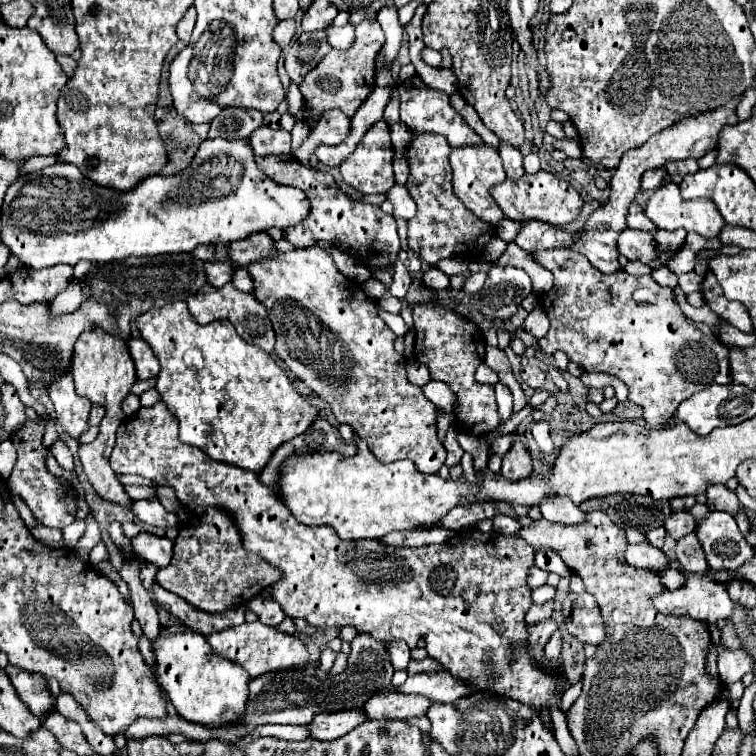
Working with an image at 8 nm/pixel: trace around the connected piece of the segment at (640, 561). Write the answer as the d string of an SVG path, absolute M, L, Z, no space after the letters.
M626 544L626 560L634 568L654 568L654 570L666 570L668 562L662 550L650 546L650 544Z

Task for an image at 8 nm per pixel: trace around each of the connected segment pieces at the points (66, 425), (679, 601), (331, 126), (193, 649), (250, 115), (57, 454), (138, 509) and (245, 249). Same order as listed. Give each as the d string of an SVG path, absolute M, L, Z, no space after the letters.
M62 374L48 386L48 396L56 408L56 420L62 424L64 432L72 438L78 438L84 430L88 430L88 414L90 402L74 392L72 374Z
M690 574L686 576L684 586L676 590L664 590L660 596L654 596L652 606L666 616L688 616L698 622L714 624L730 618L734 600L730 600L724 586L716 586L716 582L706 574Z
M336 108L328 110L318 118L318 122L310 126L310 134L304 140L304 144L298 148L296 158L300 162L306 162L306 156L310 156L320 144L336 146L346 138L348 132L350 132L350 118L346 118L346 114L342 114Z
M186 626L162 628L158 642L154 642L158 682L166 690L176 712L188 722L208 728L238 724L248 702L250 674L224 658L218 658L202 634L186 630Z
M226 108L210 122L208 138L240 140L248 138L258 126L262 126L262 112L248 108Z
M60 438L50 446L50 450L52 450L54 458L58 460L58 464L60 464L62 468L66 468L66 470L74 470L74 458L72 458L72 452L68 450L68 446L66 446Z
M146 498L146 500L138 500L132 502L132 512L138 516L138 520L142 520L144 524L150 526L158 526L158 528L180 528L180 520L174 512L168 512L158 498Z
M258 232L258 234L250 234L248 238L244 240L238 240L238 242L232 242L228 244L228 258L230 262L246 268L250 262L258 260L258 258L264 258L264 256L270 256L270 254L276 254L274 246L272 246L272 238L264 232Z

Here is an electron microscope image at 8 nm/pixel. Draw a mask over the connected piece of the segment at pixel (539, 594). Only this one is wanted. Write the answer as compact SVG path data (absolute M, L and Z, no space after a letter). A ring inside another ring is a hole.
M548 584L532 590L532 604L546 604L548 600L554 598L554 592L556 592L556 590L554 590L552 586L548 586Z

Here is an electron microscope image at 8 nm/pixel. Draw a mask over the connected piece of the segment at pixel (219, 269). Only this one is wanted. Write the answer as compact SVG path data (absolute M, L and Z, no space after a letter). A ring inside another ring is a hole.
M208 260L204 262L204 270L206 270L206 278L212 286L224 286L226 282L232 280L232 270L234 266L230 262L222 262L222 260Z

